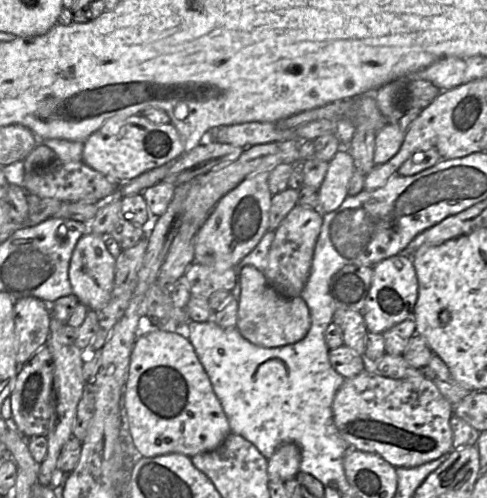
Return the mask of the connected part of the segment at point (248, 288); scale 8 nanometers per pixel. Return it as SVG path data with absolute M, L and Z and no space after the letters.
M245 266L240 272L236 328L241 335L255 345L273 348L296 343L303 339L311 326L310 311L301 296L286 297L269 285L265 274L255 266Z

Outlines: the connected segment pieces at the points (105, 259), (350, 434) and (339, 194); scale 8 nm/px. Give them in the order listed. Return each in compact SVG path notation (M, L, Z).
M87 231L77 242L70 260L68 275L79 302L89 310L99 311L110 300L115 277L116 258L108 251L105 243L105 235L99 235Z
M368 366L358 375L345 378L335 394L332 411L334 423L351 449L377 454L395 468L419 466L448 454L453 449L450 419L454 415L454 405L424 374L393 379L382 376Z
M345 148L329 161L325 178L318 189L319 210L328 213L337 209L348 196L348 184L355 171L353 158Z

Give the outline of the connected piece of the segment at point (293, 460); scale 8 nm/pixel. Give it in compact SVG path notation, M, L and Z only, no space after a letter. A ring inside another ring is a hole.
M293 442L281 444L268 459L269 480L279 480L285 482L295 478L300 471L301 450Z

